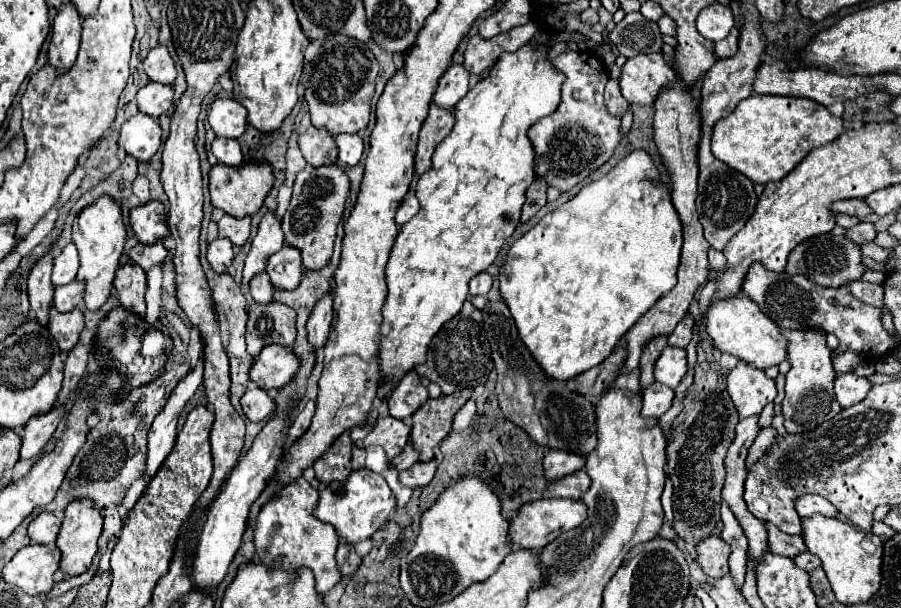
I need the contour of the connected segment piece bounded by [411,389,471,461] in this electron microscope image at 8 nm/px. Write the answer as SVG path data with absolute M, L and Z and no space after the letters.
M471 389L455 391L453 395L441 395L437 399L429 399L413 415L411 443L421 453L421 461L433 459L433 449L449 435L455 413L469 397Z

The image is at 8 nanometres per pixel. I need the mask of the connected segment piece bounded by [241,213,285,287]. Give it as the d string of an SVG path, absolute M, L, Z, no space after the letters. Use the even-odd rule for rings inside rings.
M275 213L265 215L265 219L261 219L261 223L259 223L257 237L253 239L251 251L249 251L247 259L245 259L243 283L241 285L247 287L249 279L253 279L253 275L265 273L265 263L283 245L285 245L285 237L283 237L283 231L281 231L281 223L275 219Z

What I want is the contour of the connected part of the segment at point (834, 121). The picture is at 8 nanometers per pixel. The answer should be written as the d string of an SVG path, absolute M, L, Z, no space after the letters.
M751 95L743 99L727 119L717 121L713 127L711 151L753 183L765 185L785 179L813 149L833 143L843 131L843 119L831 115L827 107L811 99Z

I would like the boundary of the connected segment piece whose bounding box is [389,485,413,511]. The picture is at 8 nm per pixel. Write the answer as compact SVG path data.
M389 485L389 487L391 487L391 491L397 497L397 511L405 509L407 503L409 503L409 499L411 499L411 495L413 495L413 491L409 487L403 487L403 485Z

